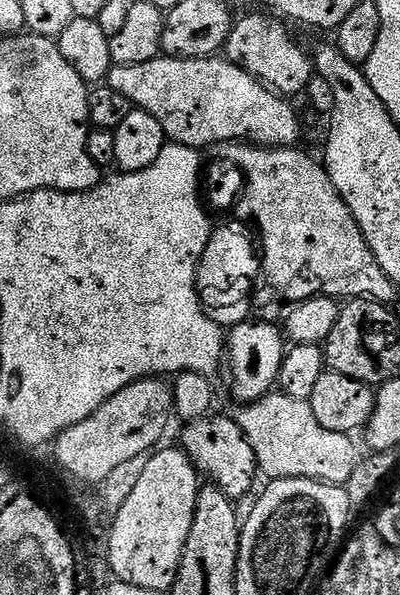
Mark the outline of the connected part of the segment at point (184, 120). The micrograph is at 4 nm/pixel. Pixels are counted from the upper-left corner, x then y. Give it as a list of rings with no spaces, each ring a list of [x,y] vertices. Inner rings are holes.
[[[159,56],[144,64],[111,67],[107,85],[124,95],[133,107],[152,114],[163,128],[165,137],[175,145],[201,149],[202,146],[217,148],[222,142],[257,144],[267,148],[294,148],[302,126],[298,114],[289,106],[283,95],[263,86],[246,70],[222,56],[208,58],[173,58]]]

